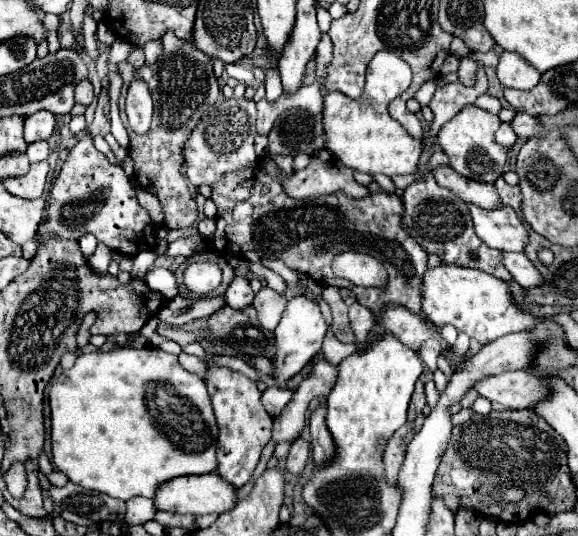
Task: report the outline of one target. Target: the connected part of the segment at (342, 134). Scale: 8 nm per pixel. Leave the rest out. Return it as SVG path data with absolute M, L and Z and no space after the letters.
M376 52L366 70L362 96L352 100L342 92L328 92L324 98L324 146L350 170L366 174L412 174L422 154L422 142L414 140L396 120L388 116L388 102L400 96L412 80L412 72L394 52Z

